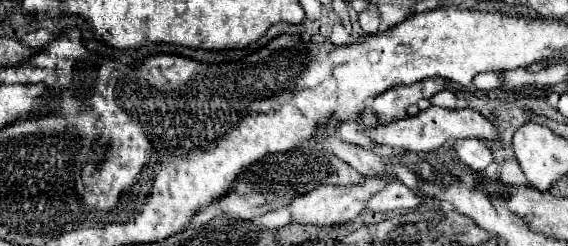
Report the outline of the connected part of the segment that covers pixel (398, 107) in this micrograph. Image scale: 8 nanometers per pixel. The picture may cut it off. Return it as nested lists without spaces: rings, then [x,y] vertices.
[[[424,79],[416,85],[398,85],[374,99],[374,115],[378,125],[388,125],[392,121],[408,117],[408,105],[416,105],[420,99],[432,99],[438,91],[446,89],[444,79]]]

